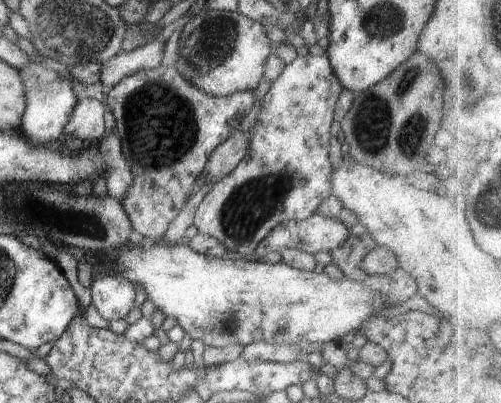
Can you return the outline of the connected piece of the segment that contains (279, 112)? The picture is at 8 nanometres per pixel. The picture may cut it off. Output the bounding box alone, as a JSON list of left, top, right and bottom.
[193,54,342,258]

